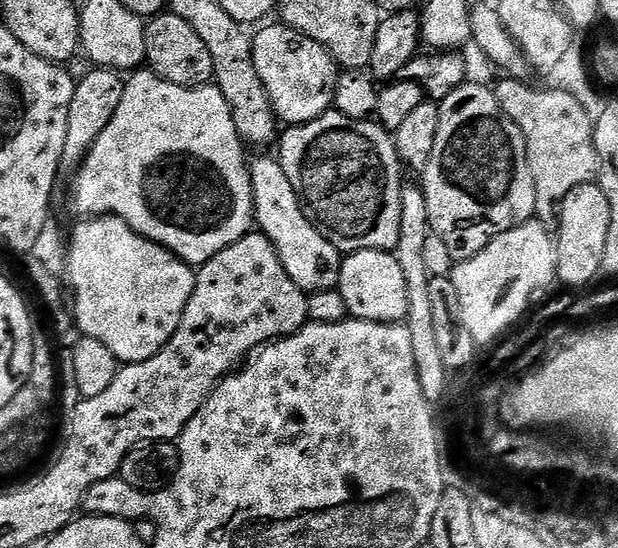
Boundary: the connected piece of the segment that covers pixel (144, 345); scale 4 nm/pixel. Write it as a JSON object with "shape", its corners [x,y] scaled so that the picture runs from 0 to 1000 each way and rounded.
{"shape":[[[183,391],[129,401],[107,451],[107,515],[110,507],[117,536],[123,542],[120,578],[131,611],[172,628],[196,664],[243,657],[243,650],[261,639],[275,613],[282,613],[294,584],[294,569],[301,569],[301,555],[314,533],[317,493],[267,449],[217,423],[204,401],[186,398]]]}

